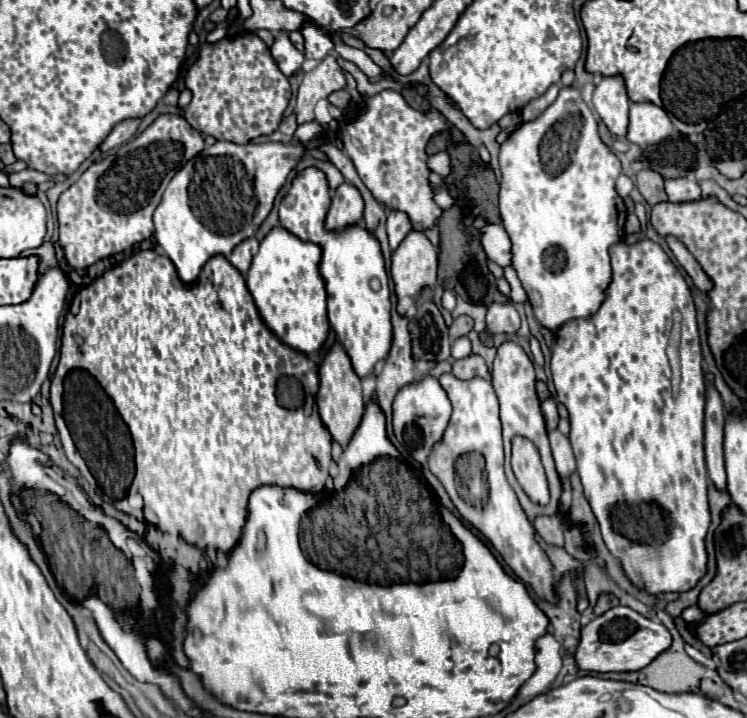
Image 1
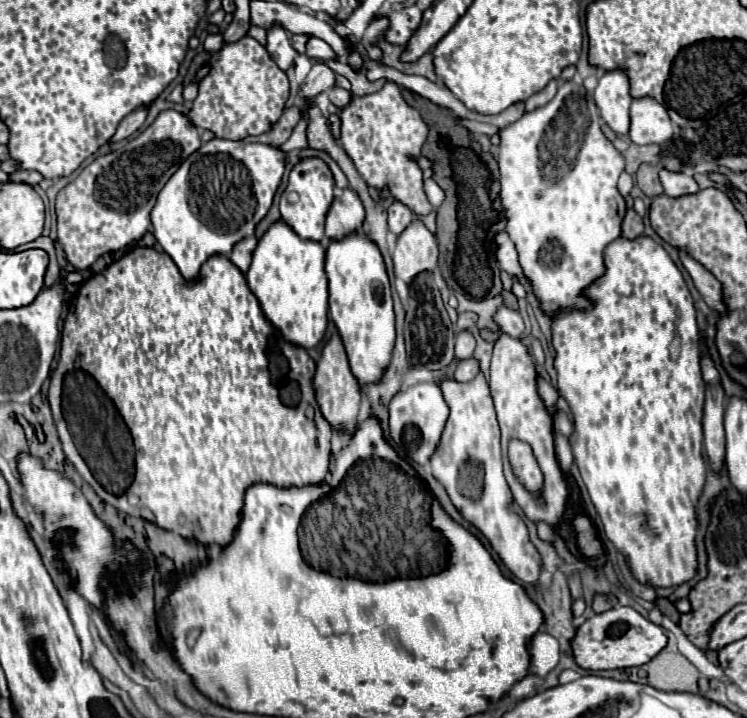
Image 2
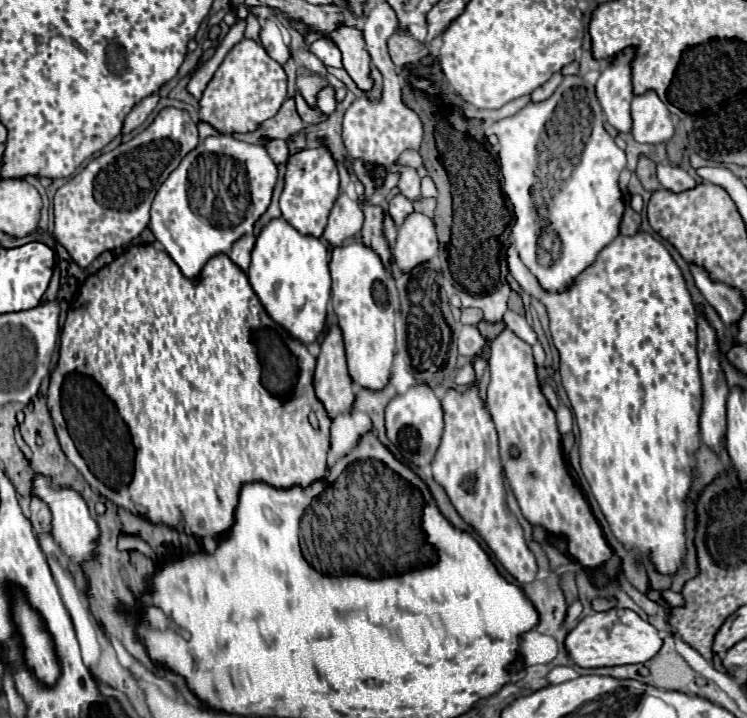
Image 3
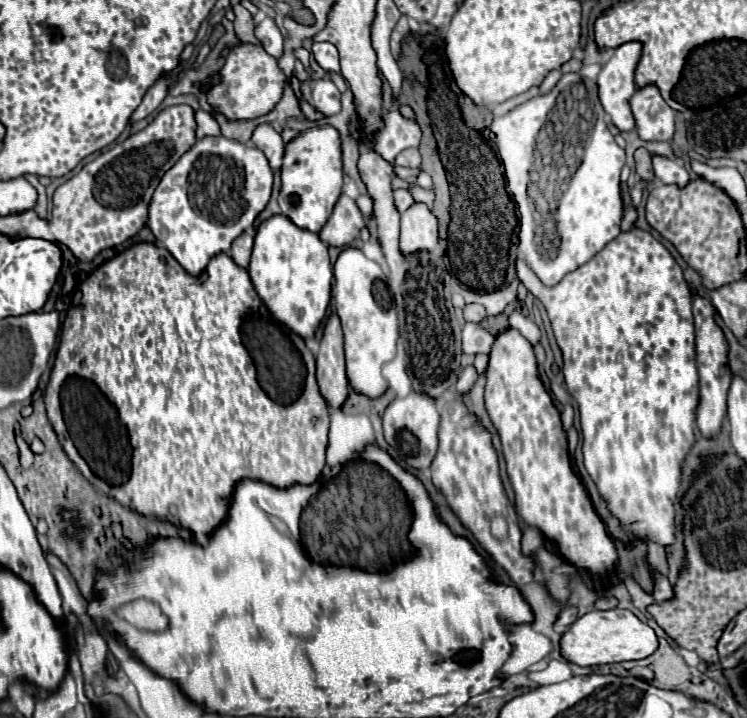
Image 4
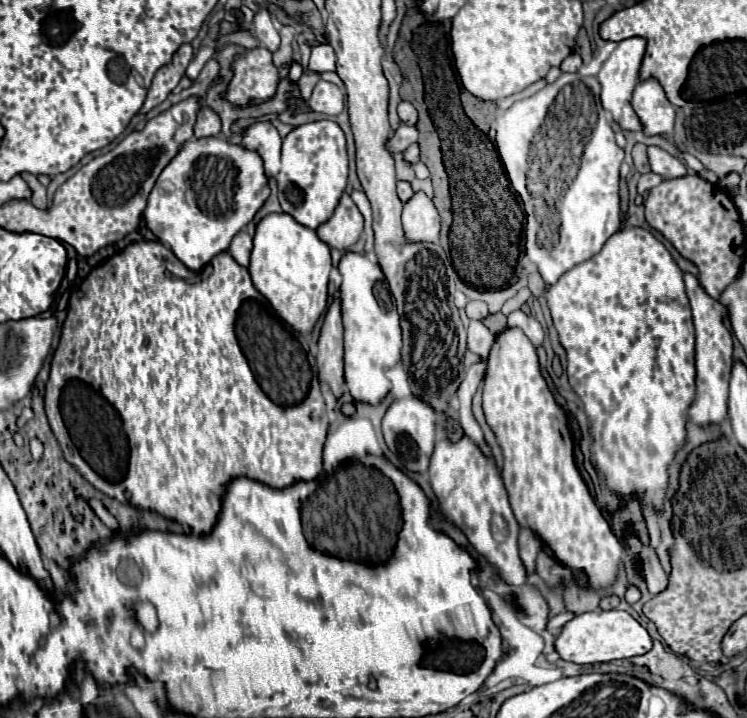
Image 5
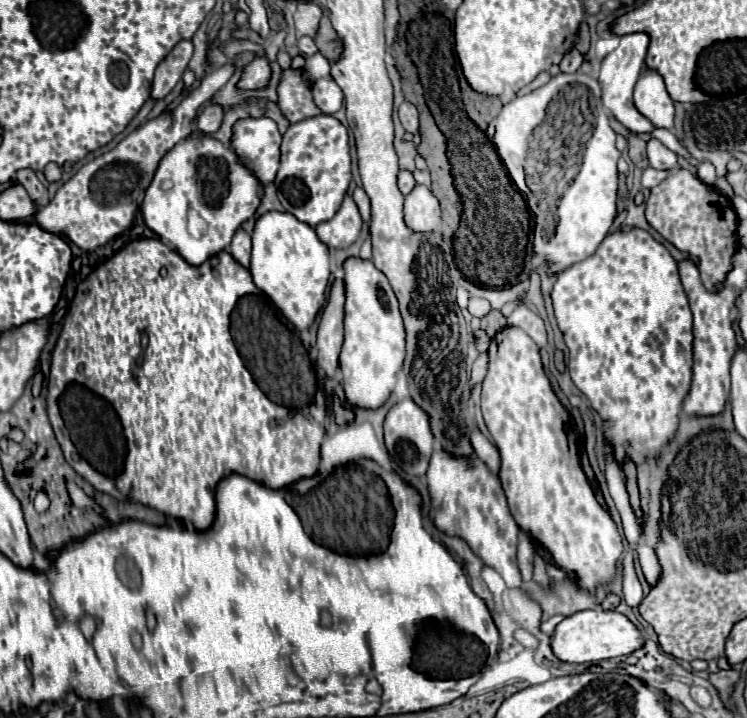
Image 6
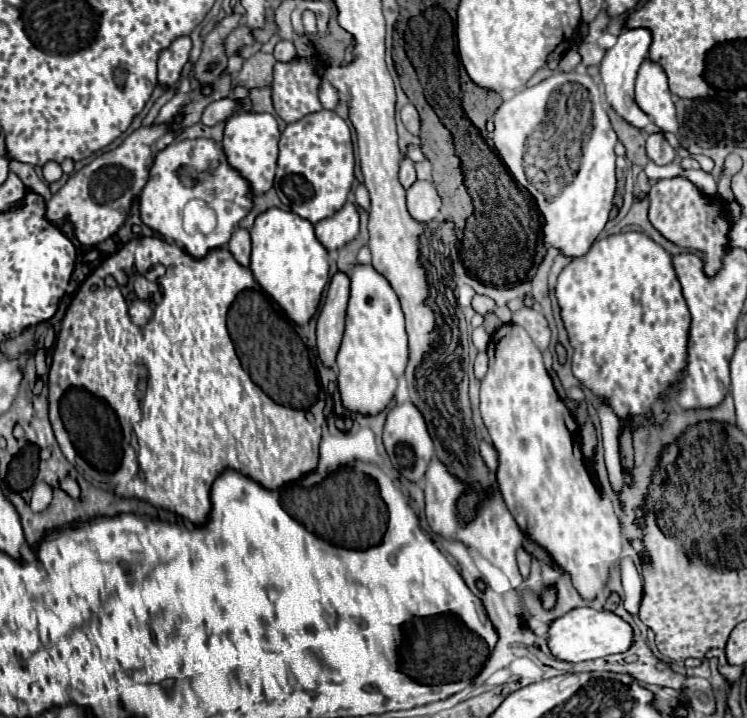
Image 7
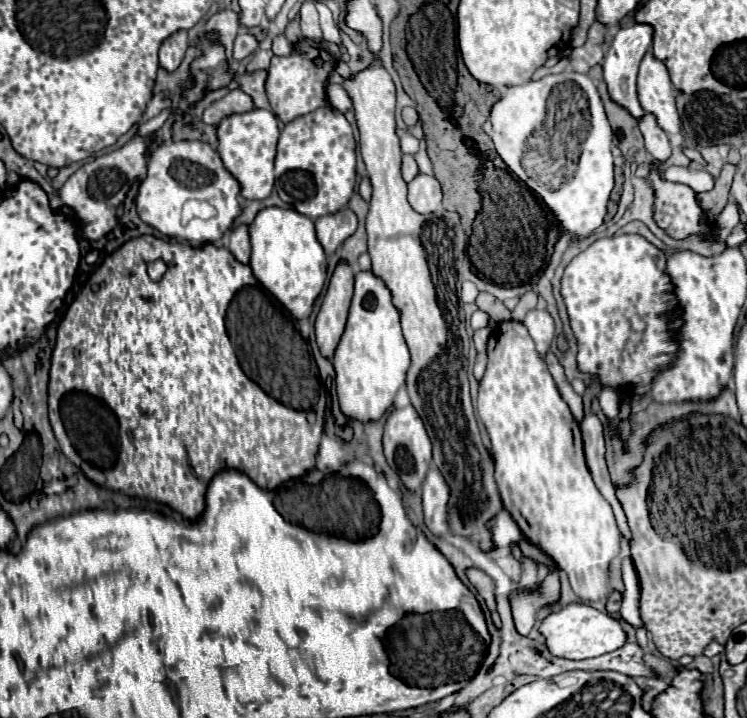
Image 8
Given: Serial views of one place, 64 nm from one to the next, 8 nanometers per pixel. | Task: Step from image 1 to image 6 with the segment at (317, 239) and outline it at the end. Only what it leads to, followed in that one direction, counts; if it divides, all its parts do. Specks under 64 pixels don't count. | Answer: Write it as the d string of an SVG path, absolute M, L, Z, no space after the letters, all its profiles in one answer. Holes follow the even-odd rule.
M318 114L302 122L290 124L282 138L282 160L278 176L274 180L278 188L278 200L282 202L286 212L294 214L300 222L314 228L336 214L350 180L352 174L348 132L336 118Z

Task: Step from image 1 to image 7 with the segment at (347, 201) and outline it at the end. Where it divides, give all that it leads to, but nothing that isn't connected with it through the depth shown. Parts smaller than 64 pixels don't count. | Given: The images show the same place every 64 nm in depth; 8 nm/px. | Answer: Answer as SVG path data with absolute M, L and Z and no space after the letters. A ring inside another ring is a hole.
M346 202L332 218L316 222L316 238L326 250L338 250L358 236L360 214L352 202Z

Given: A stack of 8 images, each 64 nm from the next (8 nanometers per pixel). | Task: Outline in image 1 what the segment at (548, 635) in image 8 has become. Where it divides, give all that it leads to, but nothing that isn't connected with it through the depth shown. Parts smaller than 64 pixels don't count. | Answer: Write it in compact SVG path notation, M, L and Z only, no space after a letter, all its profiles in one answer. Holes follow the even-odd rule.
M616 606L606 614L596 616L582 628L580 644L576 648L576 664L586 672L636 672L646 668L658 654L668 650L672 634L662 622L650 620L632 608Z

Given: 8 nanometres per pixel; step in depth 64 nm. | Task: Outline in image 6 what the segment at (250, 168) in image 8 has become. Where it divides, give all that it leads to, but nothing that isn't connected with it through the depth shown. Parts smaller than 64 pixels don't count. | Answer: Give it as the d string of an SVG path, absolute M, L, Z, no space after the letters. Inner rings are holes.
M246 118L234 124L232 148L252 170L262 184L268 184L276 178L280 164L280 142L282 136L276 128L276 122L270 118Z

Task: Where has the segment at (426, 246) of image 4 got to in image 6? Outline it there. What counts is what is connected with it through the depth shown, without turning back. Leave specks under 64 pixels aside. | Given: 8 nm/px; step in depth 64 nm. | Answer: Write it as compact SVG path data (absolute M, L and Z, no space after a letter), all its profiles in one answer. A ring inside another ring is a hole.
M416 186L404 200L404 222L412 232L434 232L440 224L438 200L426 186Z

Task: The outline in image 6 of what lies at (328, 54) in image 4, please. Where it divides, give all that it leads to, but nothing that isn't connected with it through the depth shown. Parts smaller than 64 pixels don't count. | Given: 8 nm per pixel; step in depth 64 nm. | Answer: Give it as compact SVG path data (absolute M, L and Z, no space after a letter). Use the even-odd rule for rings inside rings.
M316 52L314 56L306 58L306 68L304 68L308 74L312 74L314 78L324 78L330 74L330 60L322 54L322 52Z

